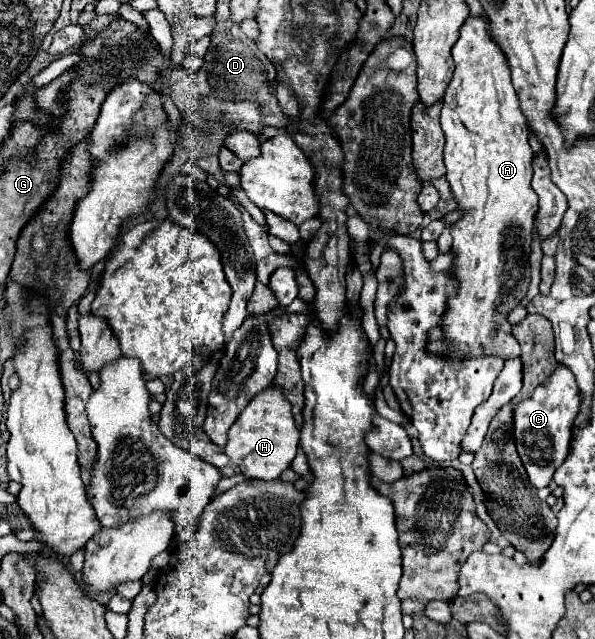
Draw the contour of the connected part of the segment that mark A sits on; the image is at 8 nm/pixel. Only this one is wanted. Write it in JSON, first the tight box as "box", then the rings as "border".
{"box":[440,17,538,361],"border":[[[468,17],[464,21],[464,25],[460,27],[460,37],[456,41],[456,45],[452,47],[452,57],[454,57],[454,77],[446,89],[446,97],[444,97],[444,105],[442,105],[442,115],[440,115],[440,123],[442,123],[442,131],[446,137],[446,145],[444,145],[444,163],[446,163],[446,179],[450,183],[454,201],[458,203],[458,211],[462,211],[462,217],[452,223],[450,233],[452,233],[452,245],[450,245],[450,253],[452,253],[452,267],[450,267],[450,277],[454,277],[454,281],[458,281],[458,293],[454,297],[450,297],[448,301],[448,309],[442,315],[440,321],[440,329],[444,333],[444,343],[448,345],[448,351],[442,351],[440,357],[442,359],[470,359],[470,357],[478,357],[478,355],[496,355],[502,357],[504,361],[510,357],[518,357],[520,355],[520,345],[512,335],[512,325],[508,321],[508,313],[526,297],[528,293],[528,285],[530,285],[530,243],[532,243],[532,225],[534,225],[534,215],[538,211],[538,197],[530,187],[530,179],[532,179],[532,155],[534,151],[528,145],[528,123],[526,117],[520,111],[518,105],[518,97],[516,91],[512,87],[510,81],[510,67],[508,61],[502,53],[502,49],[488,37],[486,33],[486,21],[480,17]]]}

